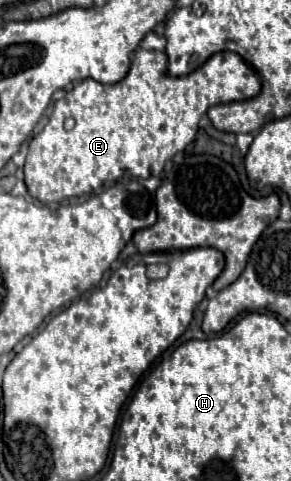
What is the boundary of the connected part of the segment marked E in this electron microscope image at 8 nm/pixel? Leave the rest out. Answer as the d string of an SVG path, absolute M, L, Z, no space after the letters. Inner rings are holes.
M137 49L123 81L103 85L85 79L55 103L49 123L29 143L25 161L29 195L41 203L61 203L69 197L91 195L105 181L124 175L159 177L163 165L195 139L199 119L211 105L245 101L259 91L257 71L237 53L215 53L193 73L171 77L163 51Z

